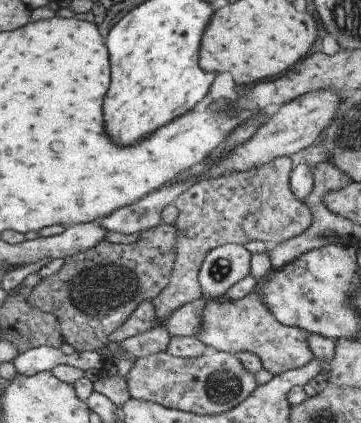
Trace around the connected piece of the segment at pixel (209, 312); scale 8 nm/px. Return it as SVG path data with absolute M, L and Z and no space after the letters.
M253 288L236 300L207 299L201 311L201 326L196 338L215 351L232 354L251 352L261 360L261 368L274 376L303 367L312 360L313 354L308 346L309 334L304 329L280 324Z

